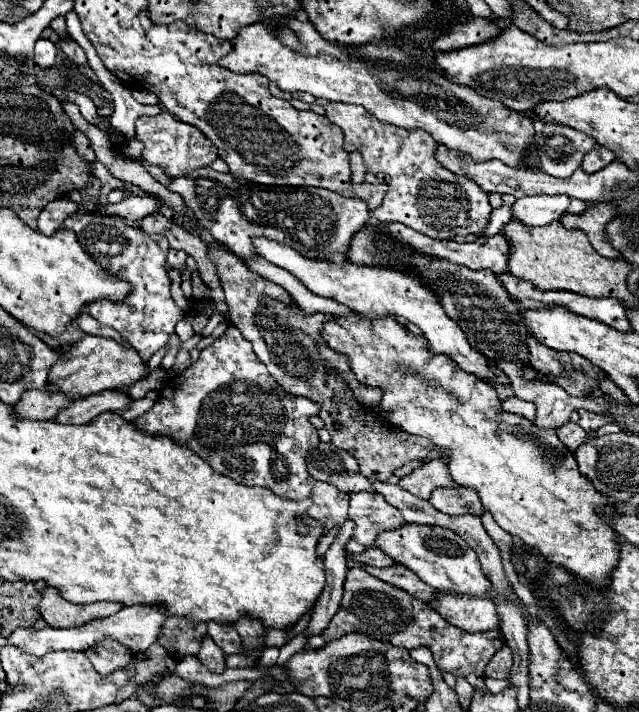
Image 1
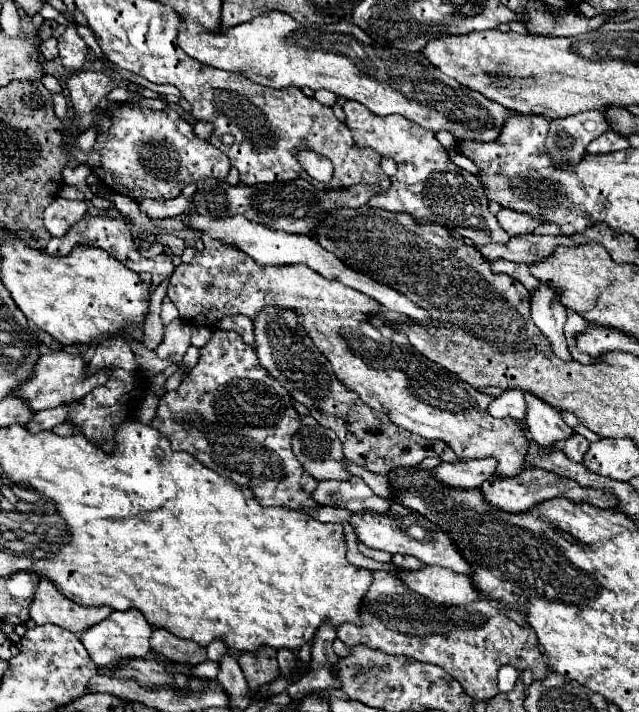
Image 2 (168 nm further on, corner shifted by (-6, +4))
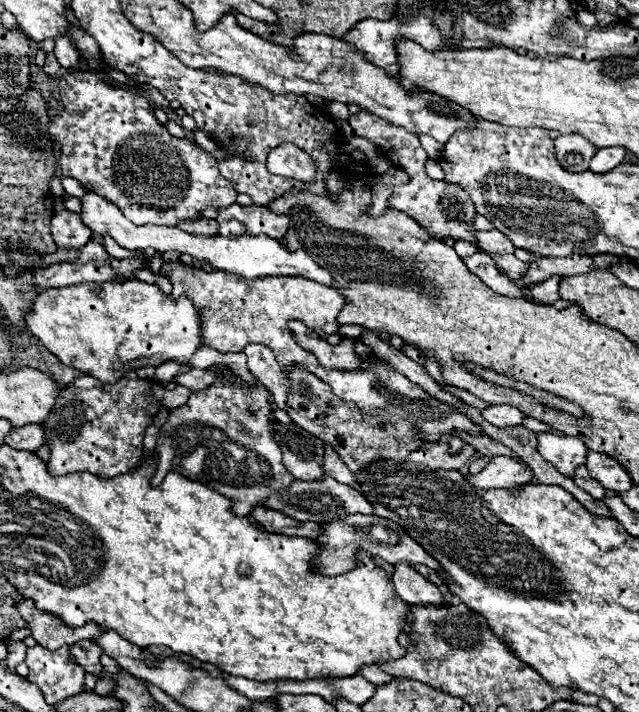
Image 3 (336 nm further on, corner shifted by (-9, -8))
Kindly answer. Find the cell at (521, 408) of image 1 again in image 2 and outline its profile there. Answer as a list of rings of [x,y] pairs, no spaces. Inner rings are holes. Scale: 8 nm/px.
[[[506,390],[498,398],[492,400],[488,406],[488,412],[494,418],[514,418],[524,420],[526,418],[526,402],[522,390]]]

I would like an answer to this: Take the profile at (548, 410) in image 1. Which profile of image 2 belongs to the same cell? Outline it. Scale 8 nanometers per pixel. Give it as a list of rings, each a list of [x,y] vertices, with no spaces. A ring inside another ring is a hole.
[[[524,392],[528,412],[526,412],[526,426],[536,444],[542,448],[558,446],[558,442],[568,440],[568,436],[574,434],[570,426],[564,424],[560,418],[560,410],[552,408],[550,404],[542,402],[540,398],[532,396],[530,392]]]

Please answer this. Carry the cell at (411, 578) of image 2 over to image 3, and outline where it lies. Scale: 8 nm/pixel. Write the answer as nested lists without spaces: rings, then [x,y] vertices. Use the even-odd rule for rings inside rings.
[[[397,564],[393,574],[395,592],[401,596],[403,602],[415,604],[415,606],[445,606],[445,598],[441,590],[429,582],[425,576],[415,572],[411,564]]]

